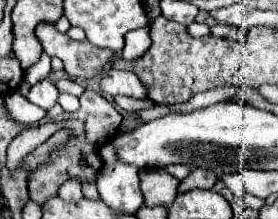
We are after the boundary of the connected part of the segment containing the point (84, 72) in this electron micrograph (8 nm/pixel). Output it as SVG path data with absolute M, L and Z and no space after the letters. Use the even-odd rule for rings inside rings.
M40 22L36 26L36 38L40 40L48 56L58 56L64 62L64 70L72 78L94 78L112 60L114 52L106 48L96 48L88 40L72 40L68 34L56 30L50 22Z

